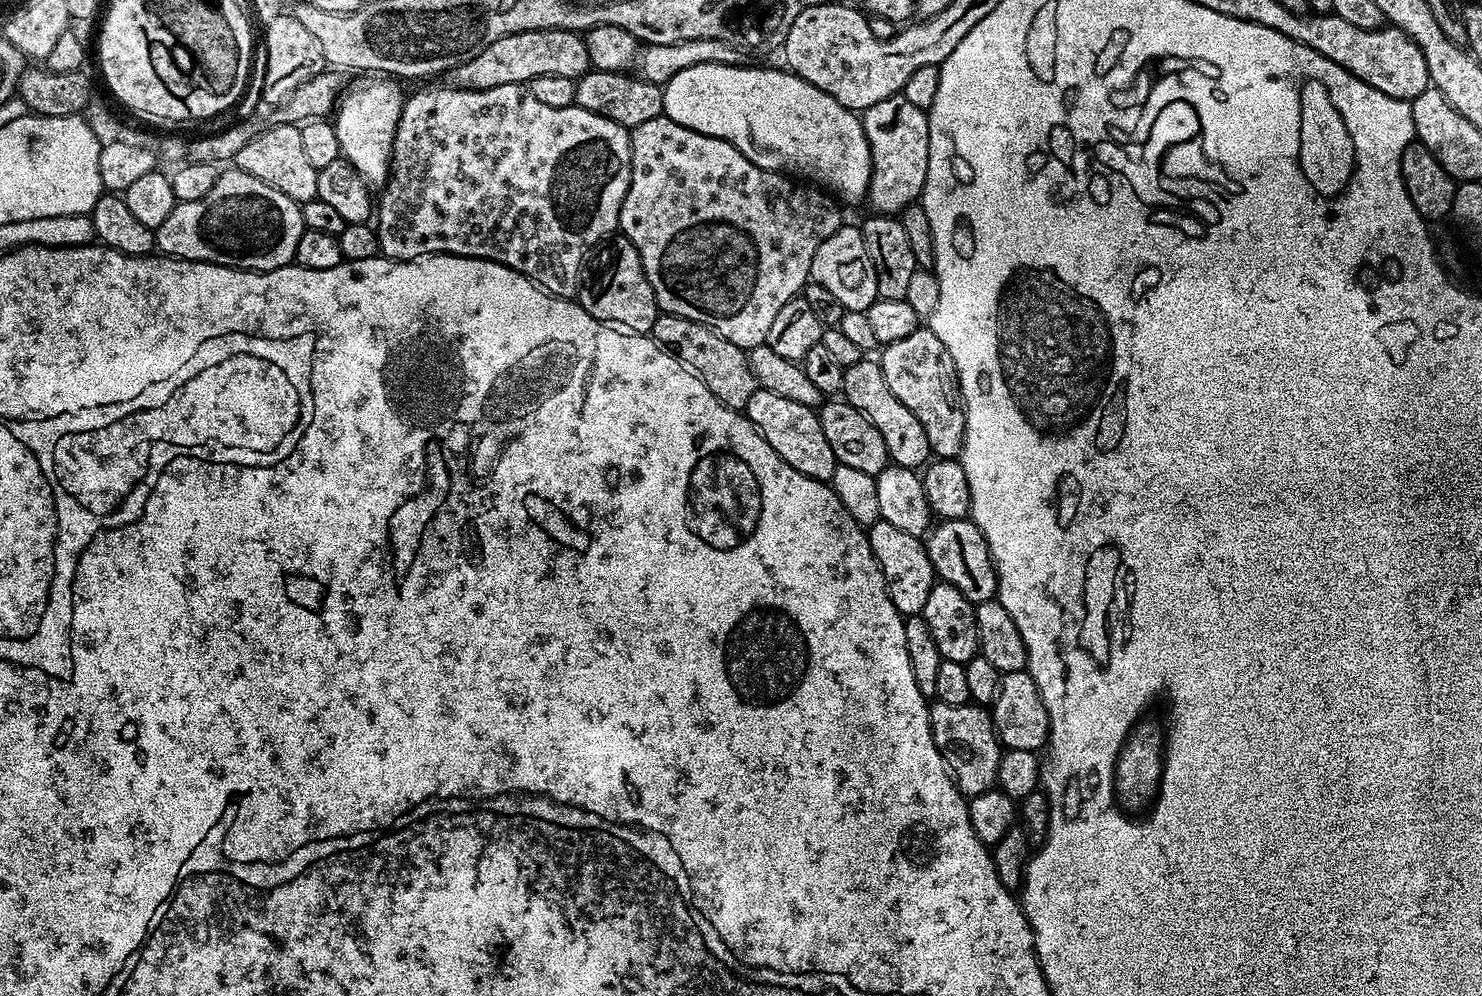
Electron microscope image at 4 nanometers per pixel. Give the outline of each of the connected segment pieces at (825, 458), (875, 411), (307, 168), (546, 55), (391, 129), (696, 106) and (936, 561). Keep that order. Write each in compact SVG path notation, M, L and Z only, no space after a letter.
M757 387L750 398L746 415L749 422L760 431L762 438L774 446L774 450L794 470L806 474L815 480L831 481L836 469L836 455L830 450L830 442L826 442L826 434L822 434L822 422L817 409L802 406L802 402L793 402L791 398L782 398L770 390Z
M862 358L854 362L854 366L845 368L842 396L850 406L854 406L854 410L858 410L868 419L874 430L878 430L878 434L882 434L891 463L913 470L923 469L929 463L932 456L930 438L926 438L922 422L918 422L918 418L914 418L913 412L906 410L906 406L898 402L898 398L894 398L886 382L886 374L882 374L879 359Z
M279 122L273 124L270 128L257 131L250 142L246 142L242 150L238 150L234 157L234 166L259 178L261 182L266 182L266 186L274 186L274 190L279 190L286 194L286 198L302 206L318 197L318 170L308 161L299 127Z
M547 28L506 34L506 38L490 42L490 46L482 50L482 54L451 69L450 77L452 76L451 83L457 88L490 90L494 86L527 85L528 81L542 74L562 74L579 78L589 71L589 68L590 54L586 50L586 42L581 33Z
M362 78L352 89L345 91L338 101L334 112L336 137L340 147L340 155L358 170L358 174L367 182L369 189L380 190L388 183L388 170L392 162L392 143L396 127L400 121L400 111L404 109L405 93L400 93L400 88L392 78Z
M743 63L699 64L674 74L674 78L663 85L664 115L690 130L698 130L698 134L730 142L743 156L750 158L750 162L767 172L803 178L841 201L863 201L870 186L872 159L861 117L791 70L744 67Z
M970 518L940 520L927 533L928 557L937 577L943 583L954 586L972 604L978 605L996 595L996 567L982 530Z

